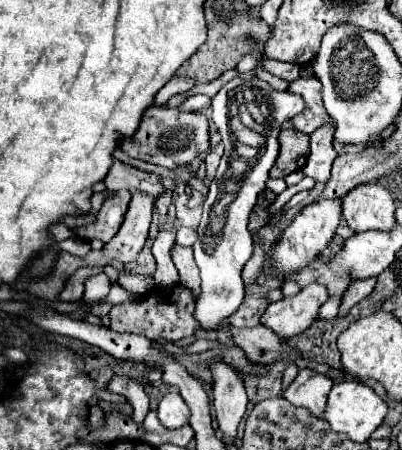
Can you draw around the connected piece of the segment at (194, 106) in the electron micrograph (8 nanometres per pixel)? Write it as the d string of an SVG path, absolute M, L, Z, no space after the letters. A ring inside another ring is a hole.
M194 95L194 97L188 97L178 109L180 111L198 111L202 107L208 107L210 105L210 97L206 95Z

